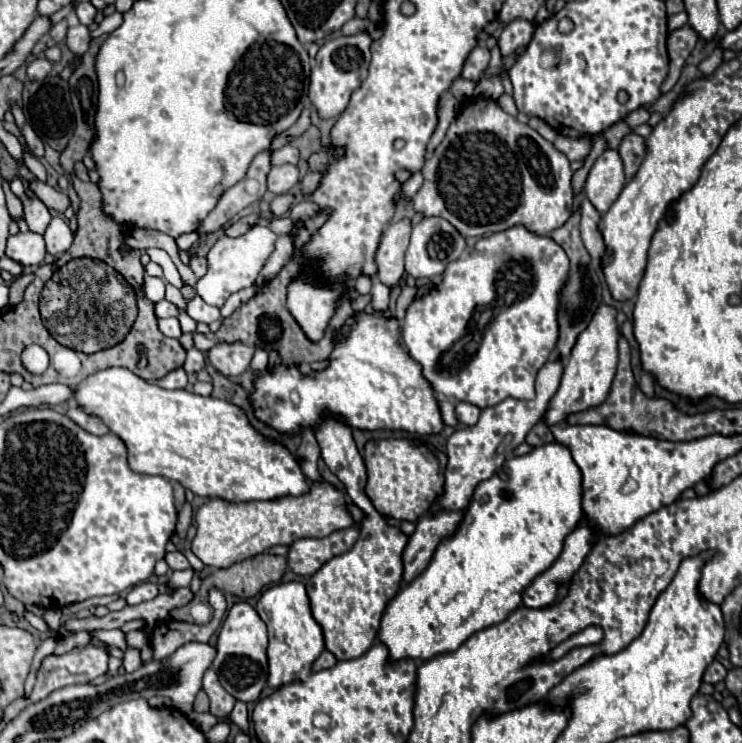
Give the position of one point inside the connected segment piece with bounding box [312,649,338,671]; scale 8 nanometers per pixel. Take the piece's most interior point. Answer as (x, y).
(326, 660)

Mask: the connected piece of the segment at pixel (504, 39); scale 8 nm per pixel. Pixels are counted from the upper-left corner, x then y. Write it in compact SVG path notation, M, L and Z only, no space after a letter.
M514 19L512 23L508 23L502 31L502 35L498 37L498 45L502 55L512 55L518 47L528 45L534 33L534 25L528 23L526 19Z

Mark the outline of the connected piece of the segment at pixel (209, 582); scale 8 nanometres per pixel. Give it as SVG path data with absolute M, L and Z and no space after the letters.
M256 555L234 563L226 569L216 569L210 577L202 581L202 587L216 587L224 593L232 593L240 599L250 599L262 591L262 587L280 581L286 569L286 557L276 555Z

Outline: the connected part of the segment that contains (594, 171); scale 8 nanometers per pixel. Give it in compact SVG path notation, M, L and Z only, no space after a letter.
M608 149L592 165L588 179L584 183L584 191L590 203L596 207L596 211L604 215L604 211L608 211L612 201L622 191L624 183L626 183L626 177L624 177L622 159L618 151Z

